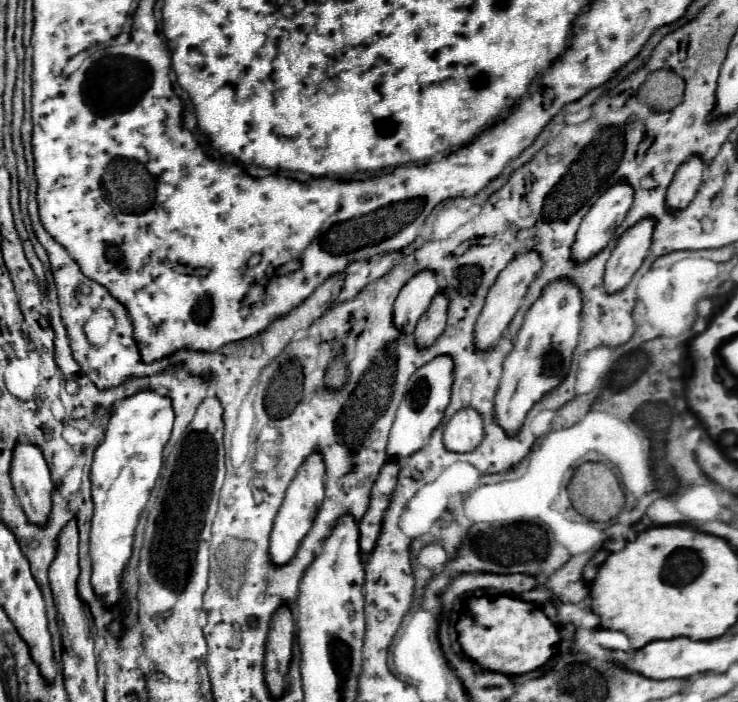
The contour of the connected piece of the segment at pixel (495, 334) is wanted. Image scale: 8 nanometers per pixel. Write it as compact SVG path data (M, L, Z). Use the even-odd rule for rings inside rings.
M530 250L530 252L524 252L524 254L516 254L514 260L498 274L498 280L494 282L494 286L490 288L488 296L486 296L486 304L484 304L484 310L476 322L476 346L480 350L488 350L488 348L494 348L496 342L504 336L504 330L506 326L510 324L512 316L518 312L520 308L520 302L522 298L526 296L528 292L528 286L530 282L534 280L534 276L538 274L538 270L542 268L542 256L536 252L536 250Z

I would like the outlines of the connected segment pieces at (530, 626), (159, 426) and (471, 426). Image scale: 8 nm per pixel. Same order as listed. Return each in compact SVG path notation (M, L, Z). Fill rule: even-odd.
M504 594L496 598L468 598L464 612L456 624L456 632L458 642L468 658L478 662L486 670L510 676L526 674L544 666L552 656L556 656L554 648L560 640L558 628L538 606Z
M140 390L120 404L114 404L104 440L98 444L92 462L92 502L94 502L94 516L92 516L92 532L90 532L90 556L92 556L92 586L96 594L104 600L106 606L116 606L122 600L120 592L120 574L132 552L132 538L134 528L138 524L138 516L148 502L148 496L156 484L156 478L162 468L162 450L172 434L174 424L174 408L172 400L166 394L158 394L156 390Z
M474 408L458 410L444 428L444 444L454 452L472 452L484 438L482 414Z

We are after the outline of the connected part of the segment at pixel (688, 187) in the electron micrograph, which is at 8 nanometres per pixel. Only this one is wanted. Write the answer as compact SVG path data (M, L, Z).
M698 154L692 156L690 160L682 162L674 174L672 184L668 186L666 204L670 208L676 208L676 210L686 208L702 184L704 170L706 170L706 162Z

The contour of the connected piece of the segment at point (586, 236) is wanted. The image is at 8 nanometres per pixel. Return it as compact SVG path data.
M618 182L610 186L584 216L576 234L576 242L572 246L572 258L584 262L606 248L616 228L626 218L632 202L634 188L628 182Z

